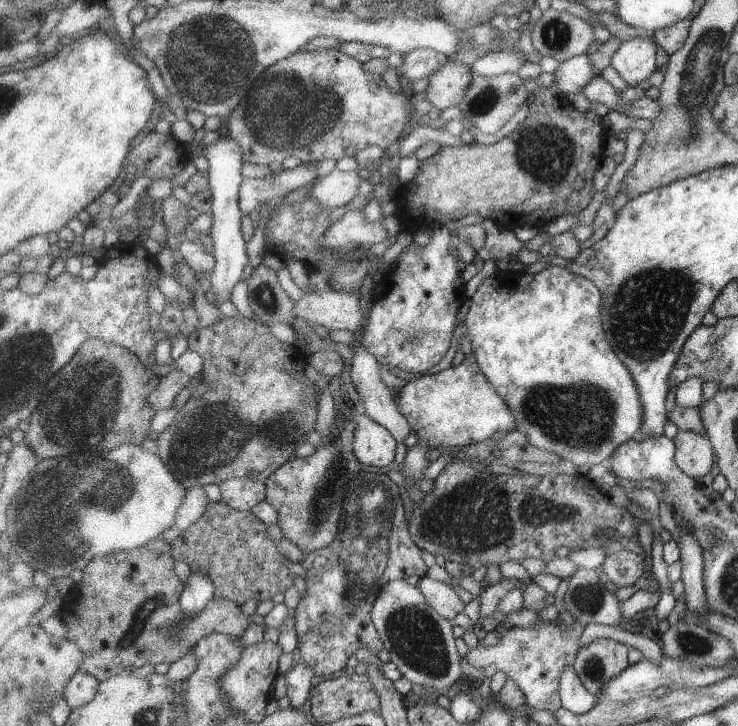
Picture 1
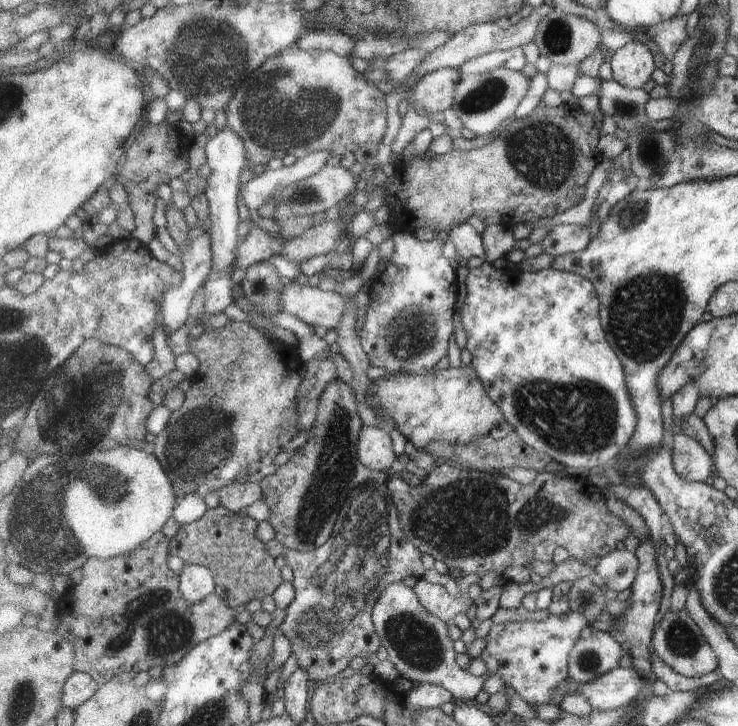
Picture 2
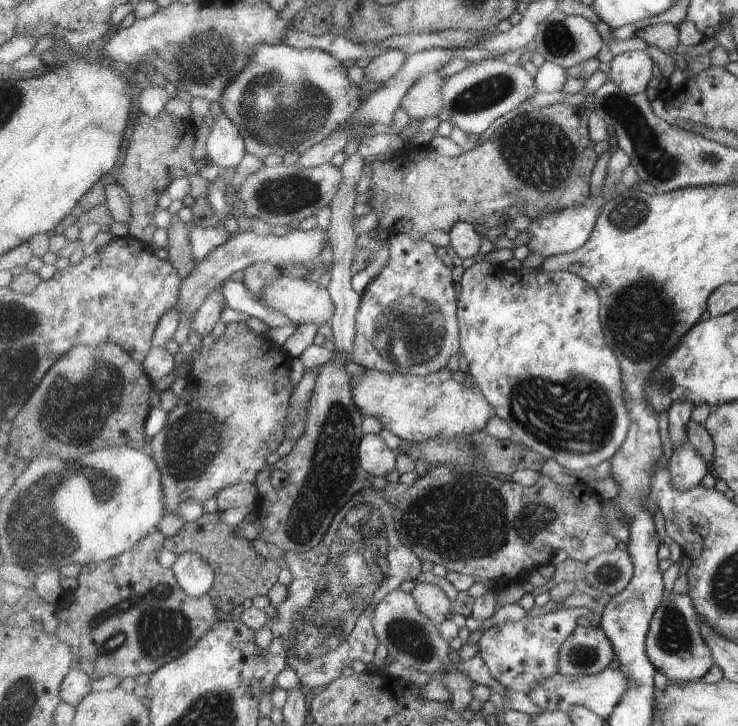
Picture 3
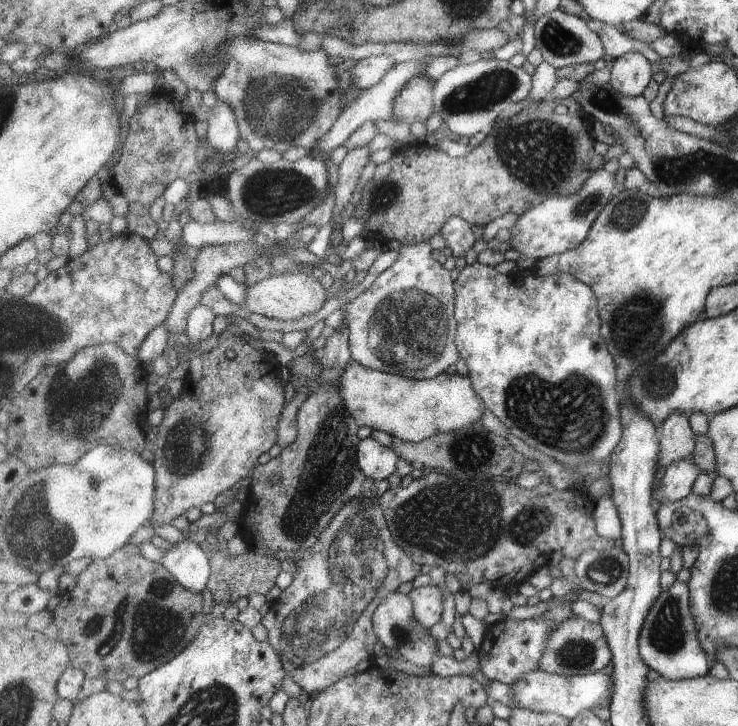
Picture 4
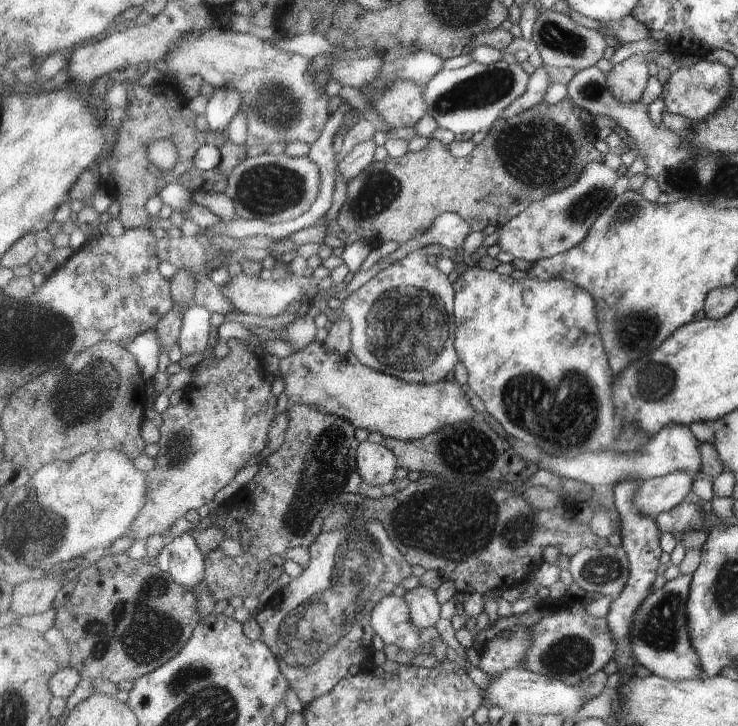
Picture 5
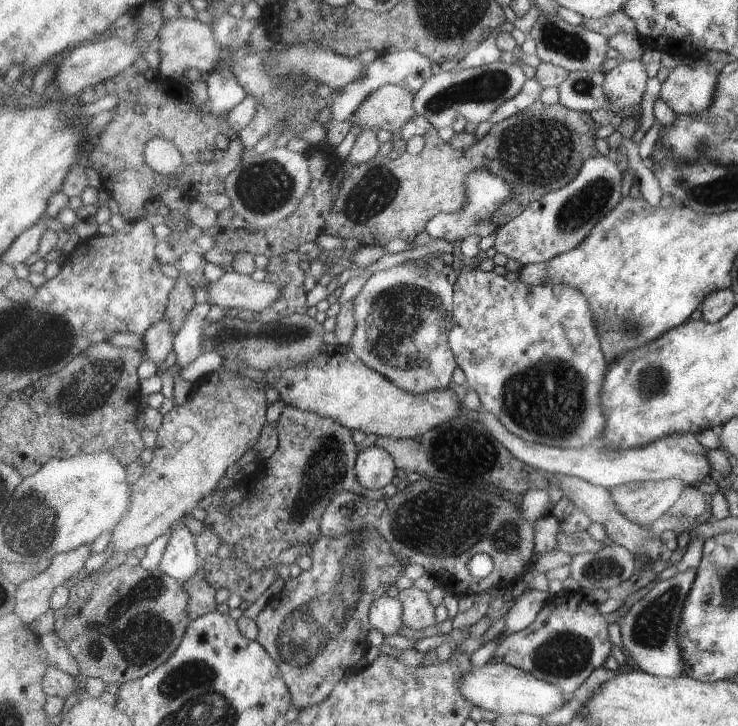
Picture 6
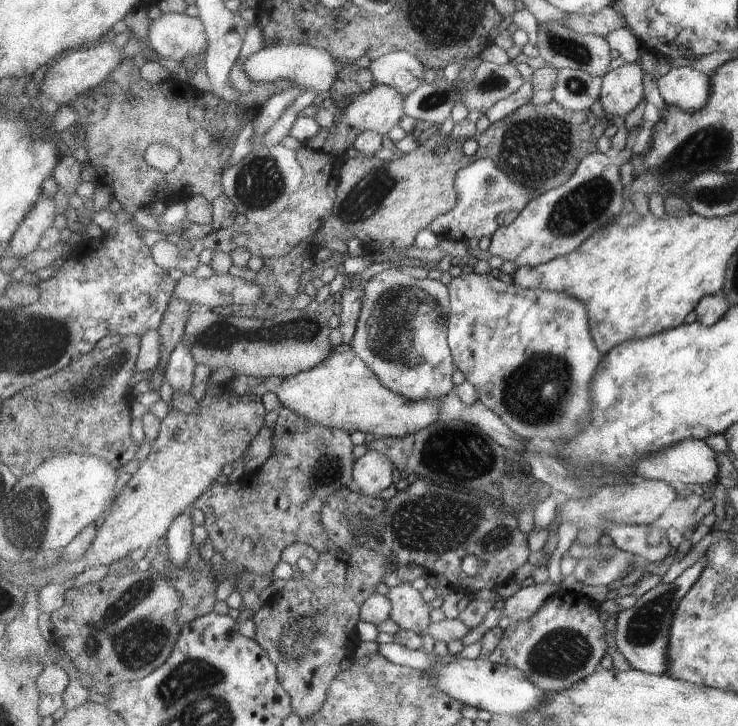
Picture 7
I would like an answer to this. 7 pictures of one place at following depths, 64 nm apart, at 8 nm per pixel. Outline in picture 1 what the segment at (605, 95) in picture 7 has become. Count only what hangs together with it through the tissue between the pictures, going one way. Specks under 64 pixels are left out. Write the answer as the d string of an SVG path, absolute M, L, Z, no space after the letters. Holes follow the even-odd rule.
M634 38L624 41L616 50L611 64L628 86L639 86L659 70L655 43L655 39Z

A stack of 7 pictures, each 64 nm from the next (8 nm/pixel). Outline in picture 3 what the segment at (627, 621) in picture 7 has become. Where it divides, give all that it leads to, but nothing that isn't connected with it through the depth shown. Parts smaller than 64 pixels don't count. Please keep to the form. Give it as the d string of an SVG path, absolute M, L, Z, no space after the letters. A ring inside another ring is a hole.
M671 590L665 594L649 628L647 656L658 672L669 681L700 680L716 664L715 657L701 634L699 623L700 618L688 592L676 593Z

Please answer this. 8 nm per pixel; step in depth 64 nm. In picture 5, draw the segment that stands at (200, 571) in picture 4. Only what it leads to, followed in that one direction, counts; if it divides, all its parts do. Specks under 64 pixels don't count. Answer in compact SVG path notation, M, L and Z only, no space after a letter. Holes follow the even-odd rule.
M191 530L183 532L165 545L156 564L188 589L206 580L206 554L199 548Z

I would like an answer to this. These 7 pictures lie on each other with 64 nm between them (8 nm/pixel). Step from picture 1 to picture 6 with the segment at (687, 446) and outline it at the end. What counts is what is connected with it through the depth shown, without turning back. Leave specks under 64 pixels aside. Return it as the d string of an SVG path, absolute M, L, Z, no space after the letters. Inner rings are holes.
M669 479L664 481L641 481L627 483L617 488L609 488L611 496L613 496L612 504L619 508L619 512L624 514L635 524L651 526L655 520L659 520L685 492L687 484L683 480Z

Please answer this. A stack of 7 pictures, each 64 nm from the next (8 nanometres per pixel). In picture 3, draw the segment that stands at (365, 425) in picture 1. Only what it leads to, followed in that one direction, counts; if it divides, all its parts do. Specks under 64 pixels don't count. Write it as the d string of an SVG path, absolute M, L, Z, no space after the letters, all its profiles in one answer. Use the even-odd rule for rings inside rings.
M379 434L364 435L360 442L359 457L365 472L376 478L384 478L396 470L397 451L391 450Z

